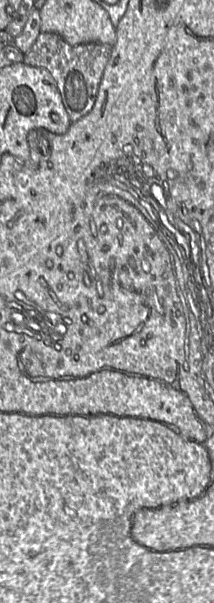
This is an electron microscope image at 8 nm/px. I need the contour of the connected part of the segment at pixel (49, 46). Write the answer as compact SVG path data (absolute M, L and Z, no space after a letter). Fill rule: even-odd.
M41 32L30 51L24 54L23 62L50 72L56 82L70 122L73 124L92 110L111 51L110 45L86 43L72 46L56 33Z

